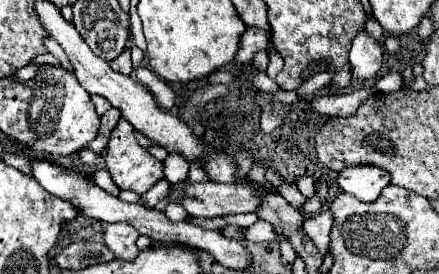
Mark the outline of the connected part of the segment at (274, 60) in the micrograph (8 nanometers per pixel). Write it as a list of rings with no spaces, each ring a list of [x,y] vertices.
[[[269,40],[267,54],[269,54],[269,66],[267,66],[267,74],[269,74],[271,78],[275,78],[275,76],[281,72],[281,68],[283,68],[283,58],[279,56],[279,52],[275,50],[275,46],[273,46],[273,42],[271,42],[271,40]]]

